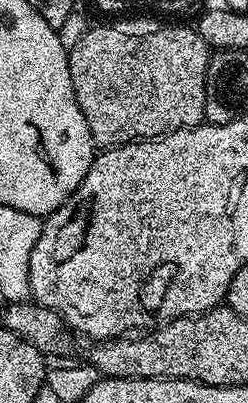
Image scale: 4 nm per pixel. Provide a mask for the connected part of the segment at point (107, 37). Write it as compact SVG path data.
M135 17L132 21L117 21L121 19L111 19L108 25L92 24L87 33L77 43L77 47L69 50L67 62L69 63L69 75L73 83L73 91L77 103L81 107L81 115L89 123L89 131L96 146L114 147L125 145L128 141L140 139L154 139L164 137L166 133L176 133L179 129L193 129L204 120L203 108L207 102L207 58L209 47L201 39L201 35L191 26L187 25L158 25L155 21L150 21L147 17Z

